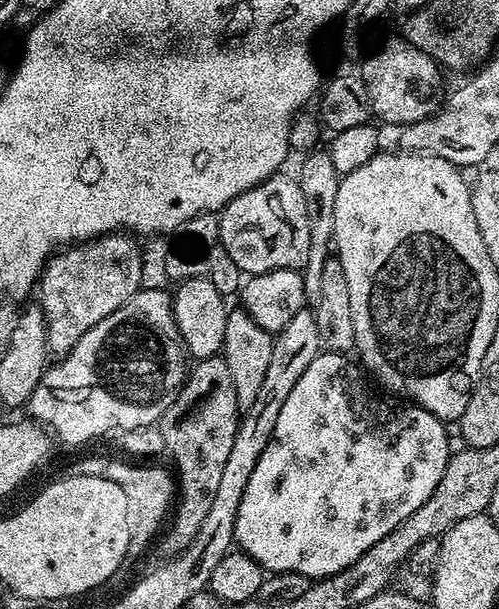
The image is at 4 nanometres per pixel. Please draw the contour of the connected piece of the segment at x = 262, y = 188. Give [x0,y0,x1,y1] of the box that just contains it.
[218,172,309,276]

